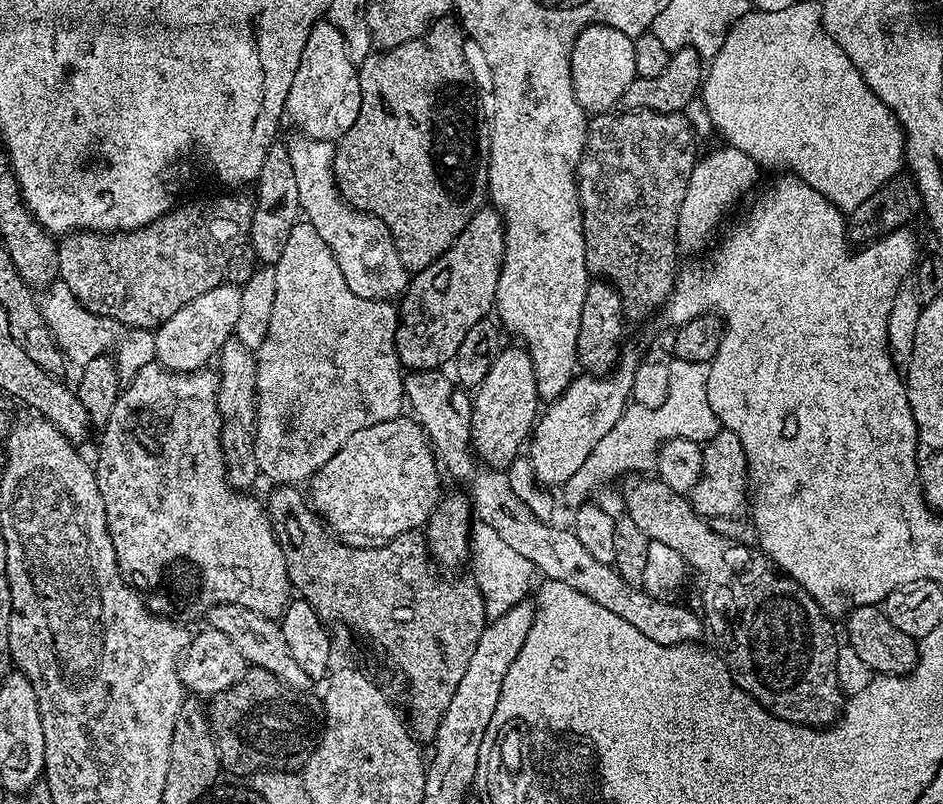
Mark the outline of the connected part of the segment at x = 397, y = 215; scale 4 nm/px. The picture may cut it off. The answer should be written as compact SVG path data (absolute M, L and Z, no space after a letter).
M451 15L433 20L428 31L424 35L414 38L397 48L377 51L368 56L358 65L360 74L360 89L362 90L362 106L358 118L354 118L354 126L346 130L346 134L340 137L335 145L336 153L332 169L336 185L340 195L362 212L370 212L372 215L382 218L392 235L392 241L396 244L396 249L400 255L400 260L409 273L420 272L426 266L430 266L466 230L470 218L480 208L485 207L488 194L488 159L490 158L490 142L492 141L492 126L486 119L486 108L480 105L480 92L476 89L476 80L472 77L472 72L468 69L468 56L464 53L466 45L466 33L459 23Z

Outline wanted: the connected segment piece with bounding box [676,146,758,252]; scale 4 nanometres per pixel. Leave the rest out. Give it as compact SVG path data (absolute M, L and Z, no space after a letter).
M731 146L723 147L717 152L710 153L709 156L701 155L690 174L690 182L686 186L686 198L682 198L682 210L678 214L676 243L681 249L702 251L708 244L708 235L719 226L724 211L743 192L750 191L752 183L756 180L757 161L750 159L742 150Z

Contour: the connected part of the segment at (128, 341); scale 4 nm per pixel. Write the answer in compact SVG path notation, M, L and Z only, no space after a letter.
M62 279L34 294L36 305L52 332L56 344L63 350L65 357L77 366L90 363L94 358L110 354L121 377L129 377L142 367L155 363L157 342L151 329L130 328L109 316L98 315L81 301Z

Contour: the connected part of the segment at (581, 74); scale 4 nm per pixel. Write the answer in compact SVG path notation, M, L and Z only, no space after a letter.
M612 22L591 24L578 34L570 54L570 78L574 86L574 98L578 98L585 113L603 114L619 105L622 94L626 94L626 86L630 86L630 82L637 78L635 45L635 39L625 29Z

